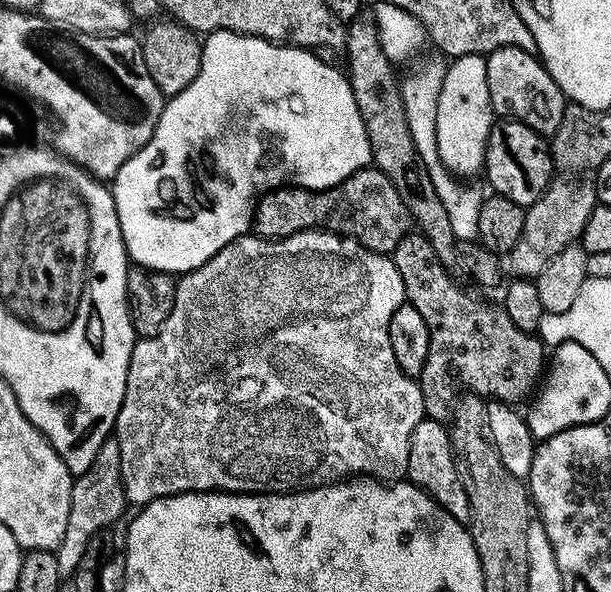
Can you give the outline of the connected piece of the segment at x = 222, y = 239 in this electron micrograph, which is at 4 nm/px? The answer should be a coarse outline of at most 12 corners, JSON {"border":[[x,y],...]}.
{"border":[[207,33],[110,184],[133,265],[193,272],[285,186],[372,164],[347,75]]}

